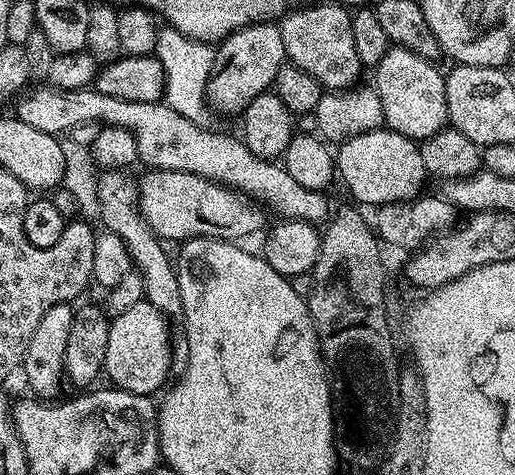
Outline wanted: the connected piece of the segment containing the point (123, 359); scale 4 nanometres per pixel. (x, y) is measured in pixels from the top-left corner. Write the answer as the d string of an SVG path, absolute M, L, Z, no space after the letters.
M145 300L133 304L126 312L113 315L104 355L104 374L110 377L109 385L133 394L157 395L167 385L166 377L172 374L174 348L170 326L171 319Z

